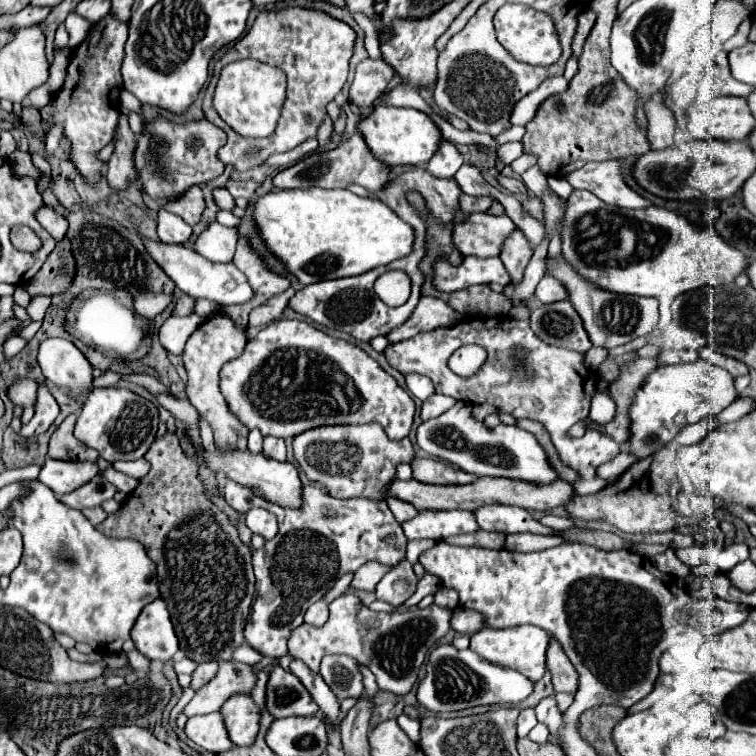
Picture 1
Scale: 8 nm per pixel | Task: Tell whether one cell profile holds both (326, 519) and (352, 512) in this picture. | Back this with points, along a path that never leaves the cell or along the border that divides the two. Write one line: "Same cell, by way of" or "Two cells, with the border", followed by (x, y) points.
Same cell, by way of (352, 518)

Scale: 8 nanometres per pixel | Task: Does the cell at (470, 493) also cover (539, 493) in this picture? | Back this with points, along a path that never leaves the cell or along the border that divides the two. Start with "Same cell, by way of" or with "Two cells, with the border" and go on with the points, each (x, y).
Same cell, by way of (507, 493)

